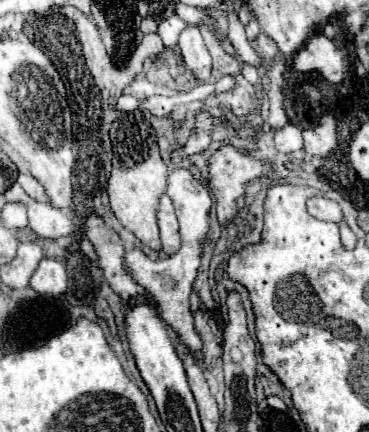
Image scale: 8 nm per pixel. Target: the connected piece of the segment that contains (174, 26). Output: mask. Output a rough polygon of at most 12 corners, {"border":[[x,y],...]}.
{"border":[[178,16],[160,24],[166,50],[178,52],[178,36],[188,24]]}

